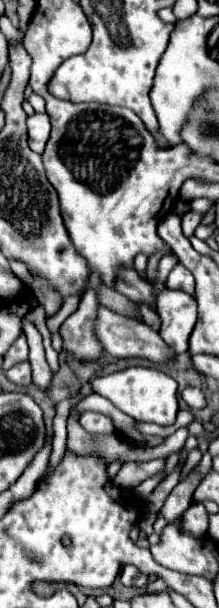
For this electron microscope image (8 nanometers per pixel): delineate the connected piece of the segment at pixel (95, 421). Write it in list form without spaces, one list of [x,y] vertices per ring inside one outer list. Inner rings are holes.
[[[93,411],[81,413],[81,425],[93,435],[95,433],[115,433],[115,427],[113,427],[111,419],[101,415],[101,413],[93,413]]]

